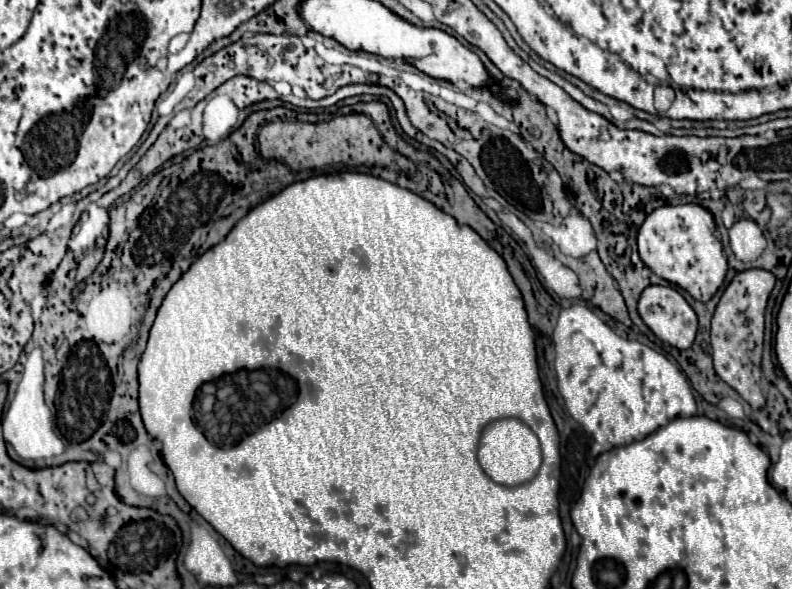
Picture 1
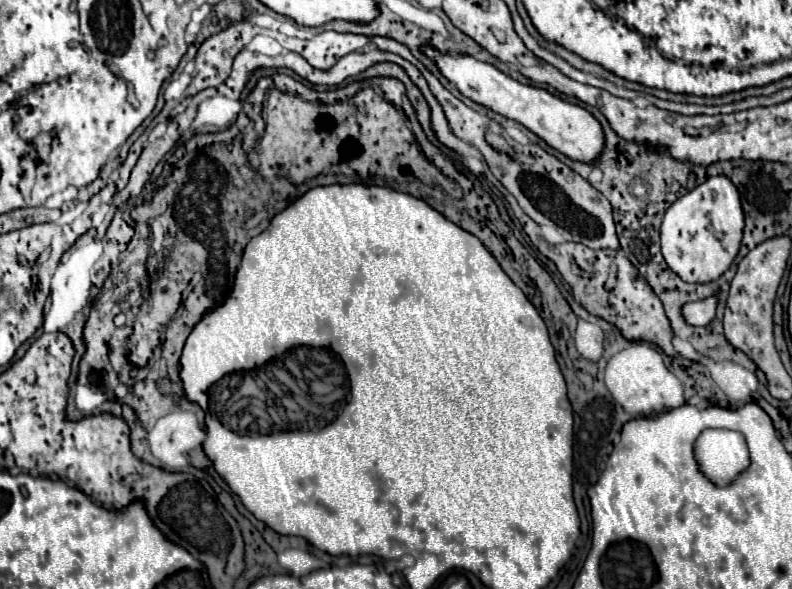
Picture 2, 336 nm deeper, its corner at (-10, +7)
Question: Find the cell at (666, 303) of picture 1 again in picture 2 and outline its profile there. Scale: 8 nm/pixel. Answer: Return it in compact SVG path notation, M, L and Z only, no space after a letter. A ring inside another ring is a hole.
M711 296L707 300L683 304L681 314L683 314L683 320L691 326L707 326L715 318L715 306L717 306L717 298Z

